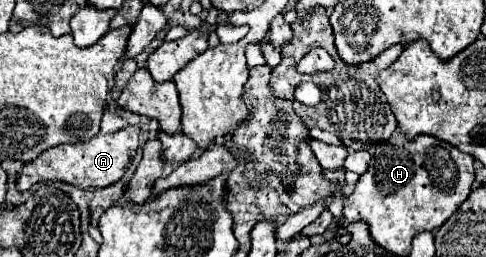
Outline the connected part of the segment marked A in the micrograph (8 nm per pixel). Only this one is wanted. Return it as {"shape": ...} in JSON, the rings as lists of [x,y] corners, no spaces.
{"shape":[[[127,126],[113,134],[97,134],[87,142],[55,146],[39,154],[31,164],[25,164],[17,174],[17,190],[25,192],[37,182],[63,180],[79,188],[103,188],[123,178],[139,146],[139,126]]]}

